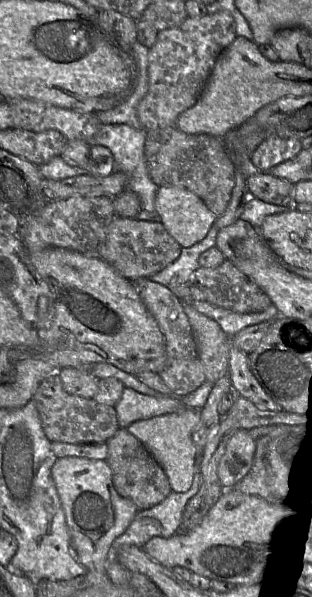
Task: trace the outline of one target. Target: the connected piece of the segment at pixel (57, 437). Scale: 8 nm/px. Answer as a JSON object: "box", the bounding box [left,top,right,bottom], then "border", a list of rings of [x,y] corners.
{"box":[33,374,119,444],"border":[[[59,374],[45,377],[37,387],[33,401],[43,431],[50,442],[78,444],[105,443],[119,430],[115,407],[101,404],[94,398],[71,395],[63,389]]]}

